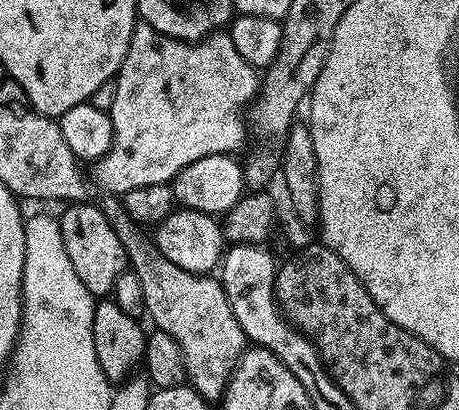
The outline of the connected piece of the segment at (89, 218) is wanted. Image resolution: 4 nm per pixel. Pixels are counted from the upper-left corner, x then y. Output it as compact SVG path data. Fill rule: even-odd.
M75 202L58 217L61 238L65 242L65 254L69 254L69 262L73 262L73 270L77 270L77 278L85 282L85 290L89 290L96 298L106 297L114 293L117 278L128 267L127 251L121 246L121 238L113 230L102 207L95 208L88 202Z

